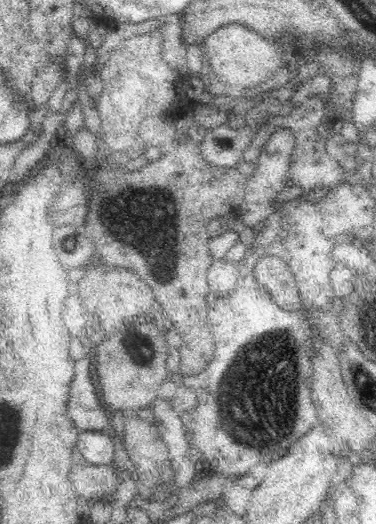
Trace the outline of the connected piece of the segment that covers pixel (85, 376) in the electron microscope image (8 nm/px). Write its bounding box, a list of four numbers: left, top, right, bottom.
[67,352,110,431]

